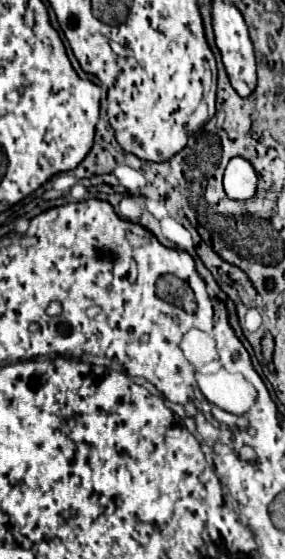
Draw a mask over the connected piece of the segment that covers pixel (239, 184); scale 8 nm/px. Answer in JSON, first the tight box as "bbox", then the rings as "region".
{"bbox":[224,158,256,200],"region":[[[232,158],[224,174],[224,190],[228,198],[246,200],[256,192],[256,172],[244,158]]]}

